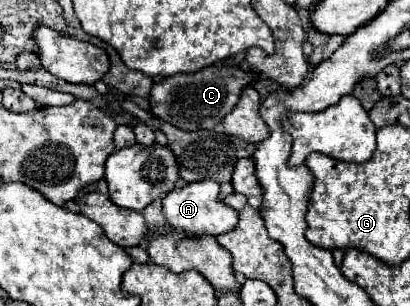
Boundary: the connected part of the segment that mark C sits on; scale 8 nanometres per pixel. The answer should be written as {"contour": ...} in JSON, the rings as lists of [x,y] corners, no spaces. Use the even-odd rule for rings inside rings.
{"contour":[[[208,66],[194,74],[174,74],[156,82],[150,90],[150,112],[180,130],[214,130],[238,104],[240,92],[252,82],[252,73],[230,66]]]}

